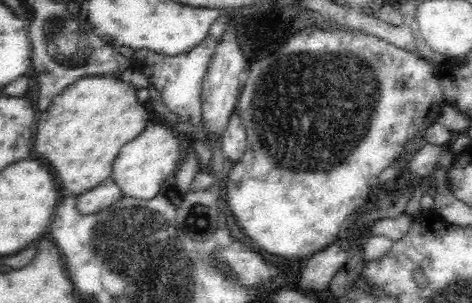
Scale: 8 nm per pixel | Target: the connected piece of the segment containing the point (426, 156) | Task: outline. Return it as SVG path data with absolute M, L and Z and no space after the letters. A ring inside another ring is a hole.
M426 143L408 158L408 169L418 177L430 176L434 165L439 163L447 172L454 163L456 155L452 154L448 146Z

